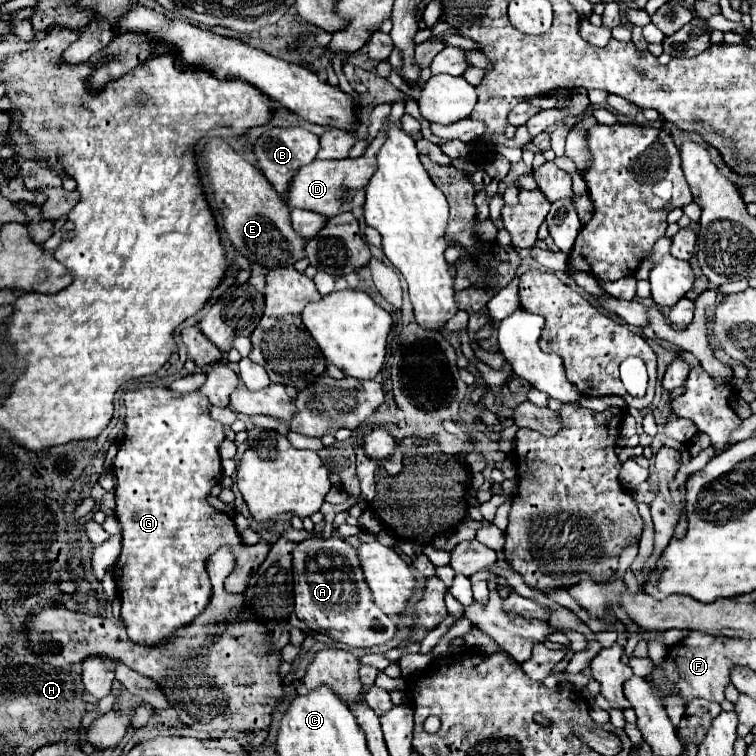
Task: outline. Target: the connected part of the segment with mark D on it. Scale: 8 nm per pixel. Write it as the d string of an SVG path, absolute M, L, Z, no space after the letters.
M368 146L368 152L360 158L346 158L346 160L314 160L312 164L300 168L300 172L294 176L290 184L290 192L286 196L286 202L290 208L306 208L312 212L320 212L322 216L336 216L344 208L344 202L340 202L340 190L360 190L366 188L370 182L370 176L376 172L376 154L372 146Z

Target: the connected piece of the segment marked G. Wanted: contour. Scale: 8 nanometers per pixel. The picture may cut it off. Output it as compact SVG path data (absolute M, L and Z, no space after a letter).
M150 386L150 388L142 388L142 390L132 390L126 394L124 398L124 404L126 404L126 420L124 420L124 440L122 440L122 446L120 446L120 452L116 456L116 466L114 466L114 472L116 472L116 478L118 478L118 486L116 486L116 516L122 524L122 554L118 558L118 564L114 568L116 572L116 586L118 586L118 596L122 598L122 618L128 626L128 636L132 642L138 642L138 644L148 644L148 646L154 646L154 644L160 644L162 640L168 638L170 632L174 632L176 628L182 628L184 624L192 622L192 618L196 618L208 604L210 600L210 594L212 594L212 588L210 588L210 580L208 580L208 574L206 574L206 560L222 546L228 546L234 556L236 556L236 566L234 570L230 572L228 576L228 590L230 592L244 592L246 586L248 586L248 580L250 576L260 568L260 564L266 560L268 556L268 550L270 546L266 542L260 542L256 546L244 546L238 532L236 532L236 526L234 526L234 520L226 514L226 512L220 512L216 508L212 508L208 502L206 502L206 496L210 494L212 486L216 486L220 480L222 480L222 464L220 464L220 454L218 454L218 448L220 444L224 442L226 434L224 434L224 426L216 420L210 418L210 402L206 396L202 396L200 392L192 392L192 394L174 394L170 392L168 388L164 386Z

